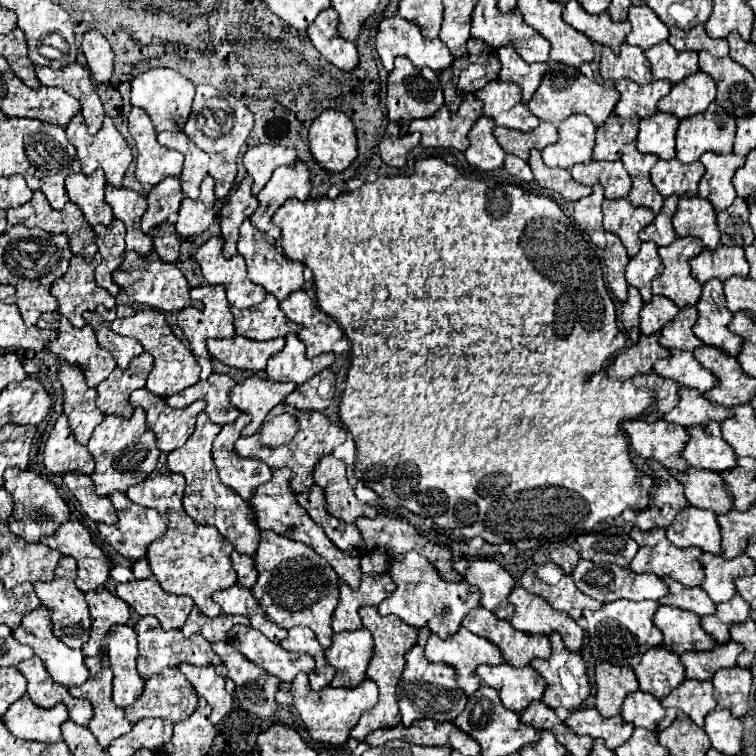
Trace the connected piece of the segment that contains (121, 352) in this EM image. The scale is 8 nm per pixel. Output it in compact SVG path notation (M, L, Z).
M108 324L96 328L96 338L98 338L100 346L106 348L116 358L116 362L118 362L120 368L128 368L130 360L134 356L140 356L144 352L144 348L140 346L140 342L136 342L132 338L126 338L126 336L114 334Z

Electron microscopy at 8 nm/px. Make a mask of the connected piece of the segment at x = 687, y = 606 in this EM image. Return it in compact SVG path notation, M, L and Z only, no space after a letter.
M664 578L670 592L660 600L660 604L668 604L682 610L692 610L698 616L706 616L716 612L716 604L710 600L710 596L702 588L686 588L680 582L672 578Z

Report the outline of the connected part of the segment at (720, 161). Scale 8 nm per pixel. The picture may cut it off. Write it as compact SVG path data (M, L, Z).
M708 152L700 158L700 162L704 164L706 174L700 180L698 196L708 200L716 212L722 212L736 198L732 176L744 164L744 156L712 156L712 152Z

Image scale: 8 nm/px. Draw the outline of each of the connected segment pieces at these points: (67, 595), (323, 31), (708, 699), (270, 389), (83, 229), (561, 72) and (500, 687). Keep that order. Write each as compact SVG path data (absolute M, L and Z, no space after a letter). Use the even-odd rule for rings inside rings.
M62 556L58 560L54 580L52 582L36 582L34 590L36 596L40 598L42 606L46 606L52 614L52 628L58 640L62 640L68 648L82 648L82 644L88 640L90 634L90 614L88 614L88 604L84 594L76 588L76 560L72 556Z
M326 8L324 12L320 12L306 32L318 52L336 68L352 72L358 66L356 44L344 40L338 34L338 14L334 8Z
M684 680L684 684L680 684L678 688L674 688L664 700L662 704L666 708L678 708L682 710L686 716L690 716L690 720L704 728L704 718L708 712L712 712L716 708L716 698L714 698L714 686L712 682L698 682L698 680Z
M246 378L244 382L240 382L236 388L232 388L230 392L230 400L236 408L240 408L242 412L250 414L252 422L248 424L248 428L244 428L242 436L252 436L260 430L266 414L284 402L284 398L296 388L296 384L292 382L270 382L270 380L262 380L262 378Z
M38 190L34 192L34 196L32 196L30 202L26 202L26 204L22 204L22 206L18 206L18 208L10 208L10 210L8 210L8 222L10 222L10 224L22 224L22 226L26 226L26 228L42 228L42 230L52 232L52 234L66 234L66 236L68 236L68 242L70 242L72 254L82 256L84 260L92 260L92 258L96 256L96 252L98 252L96 240L94 240L94 236L92 236L92 228L90 228L90 224L86 222L86 218L84 218L84 214L80 212L80 208L76 208L76 204L68 202L62 212L52 210L52 206L50 206L48 200L44 198L44 194L38 192Z
M548 60L548 64L550 64L552 72L548 72L548 76L544 76L540 88L536 90L536 96L532 96L532 100L528 102L530 112L538 120L558 124L572 114L584 114L594 122L594 126L602 126L612 116L614 106L620 100L616 88L600 86L598 82L580 74L578 68L564 68L564 64L552 64L552 60Z
M502 662L500 666L490 666L490 664L482 664L478 670L476 670L476 674L480 676L480 680L482 680L482 684L486 684L486 686L492 686L498 694L500 694L500 698L502 698L502 704L506 706L506 708L510 708L510 710L514 710L514 712L522 712L530 702L534 702L534 700L542 700L542 696L544 696L544 690L546 690L546 680L544 678L540 678L536 672L534 672L534 668L512 668L510 664L506 664L506 662Z

